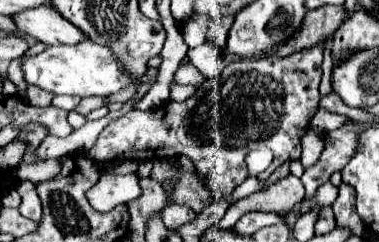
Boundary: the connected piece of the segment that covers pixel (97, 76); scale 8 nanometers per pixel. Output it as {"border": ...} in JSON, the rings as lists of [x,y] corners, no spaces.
{"border":[[[78,43],[74,47],[70,45],[56,45],[46,47],[40,55],[26,57],[24,65],[24,79],[26,83],[38,85],[46,91],[52,91],[56,95],[78,95],[78,97],[106,97],[114,95],[130,85],[136,85],[138,79],[124,69],[120,59],[112,53],[110,47],[98,45],[98,43]]]}

